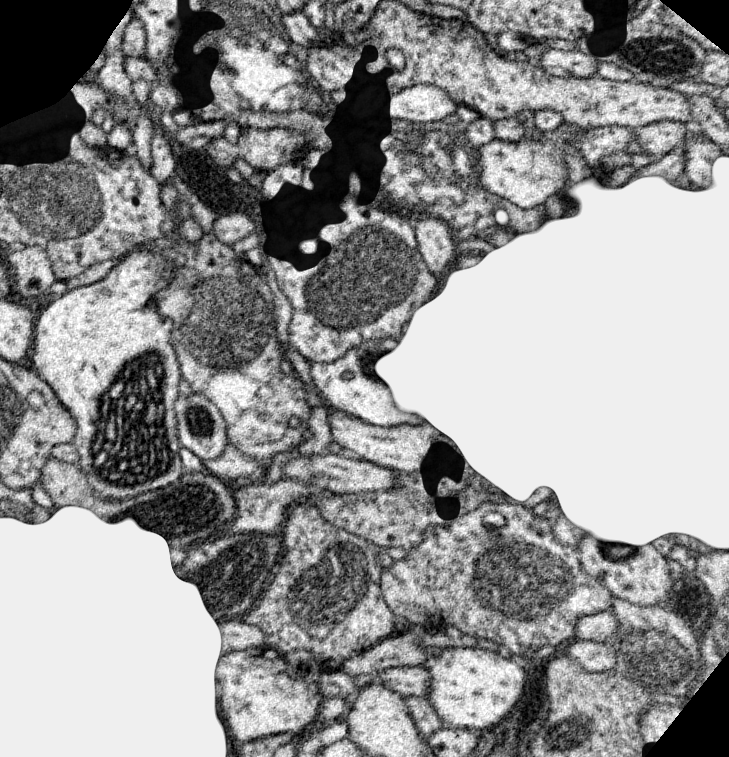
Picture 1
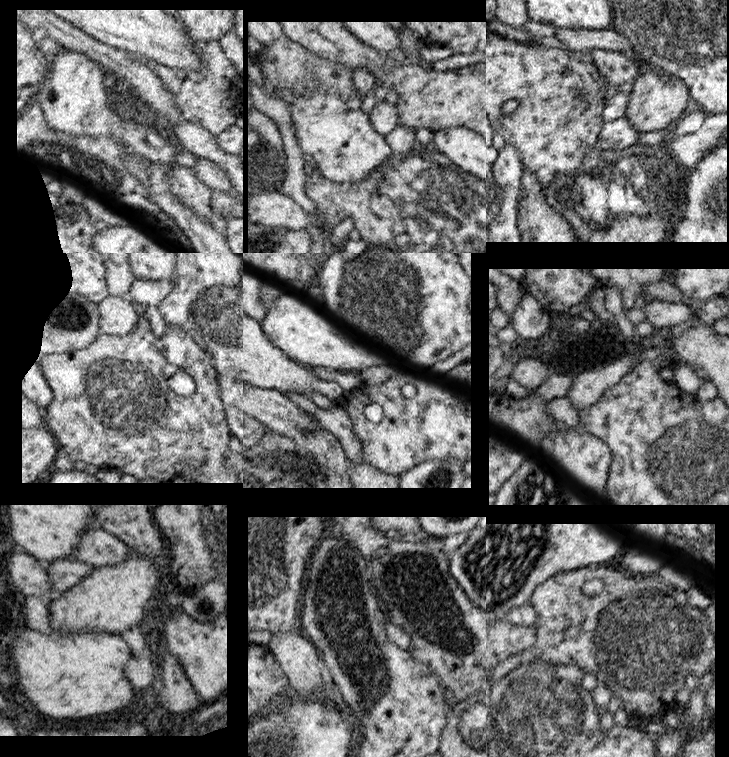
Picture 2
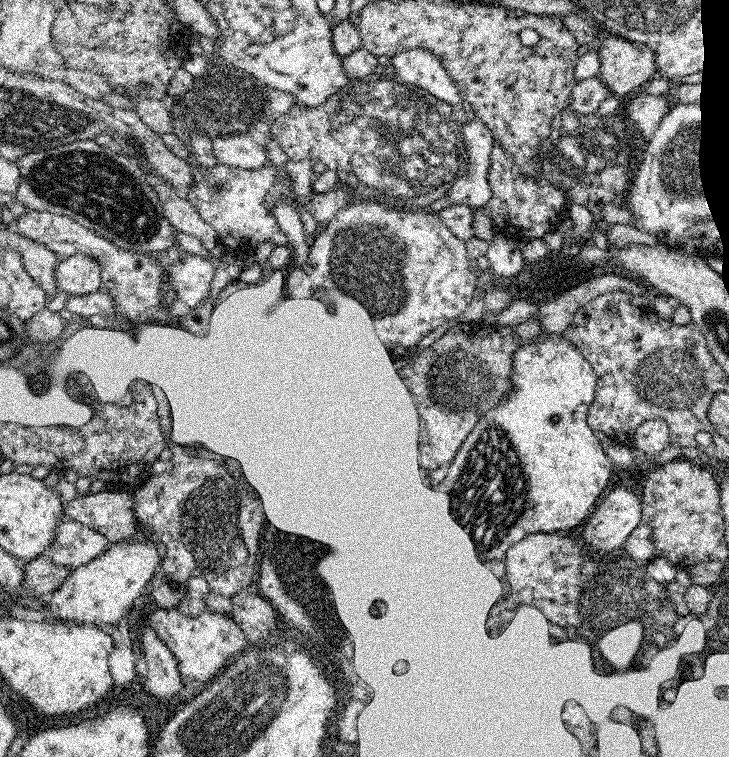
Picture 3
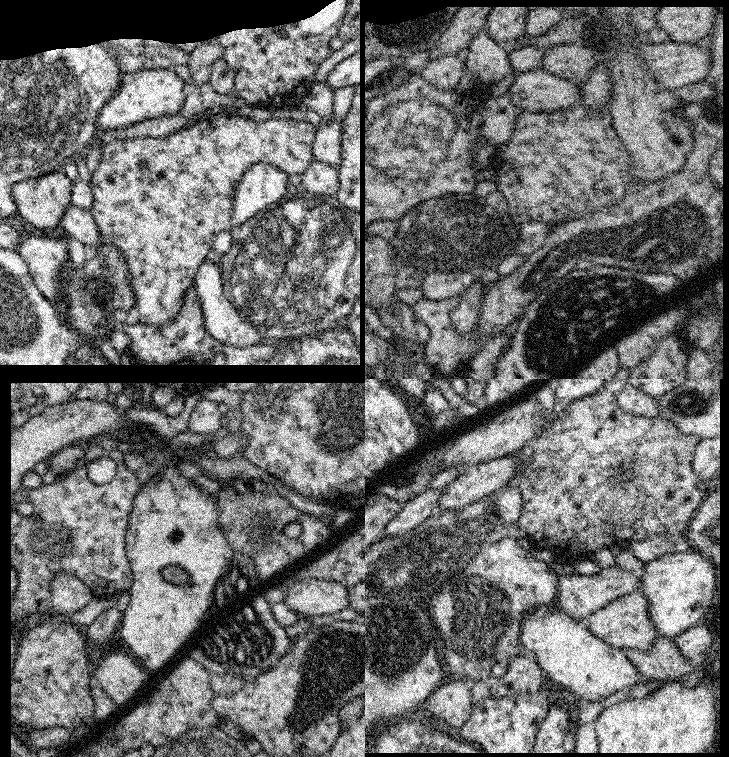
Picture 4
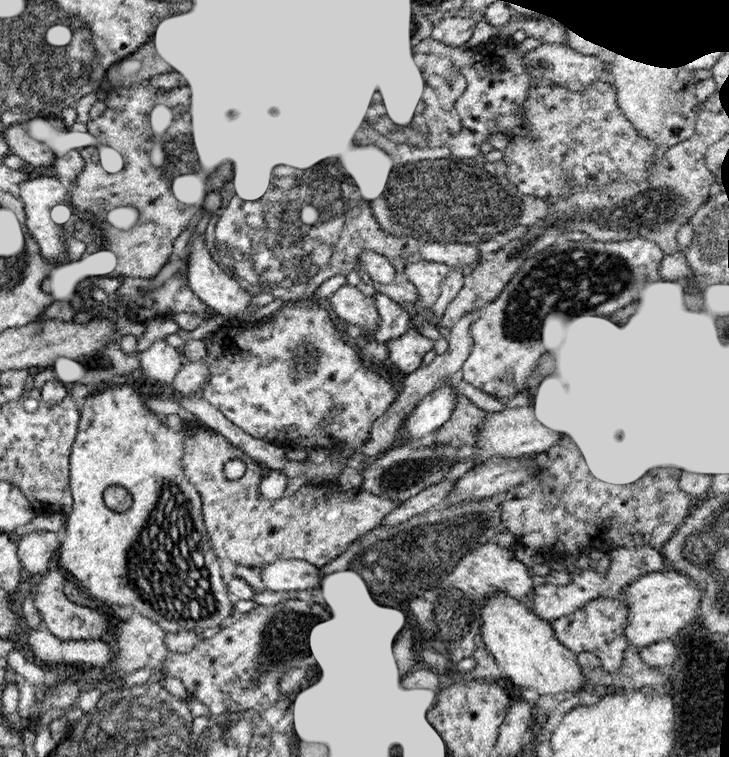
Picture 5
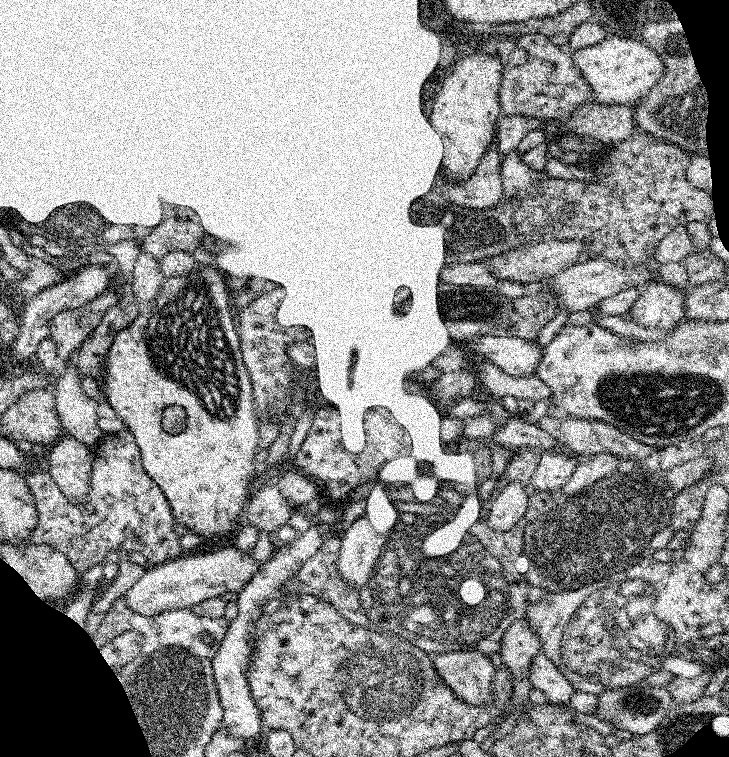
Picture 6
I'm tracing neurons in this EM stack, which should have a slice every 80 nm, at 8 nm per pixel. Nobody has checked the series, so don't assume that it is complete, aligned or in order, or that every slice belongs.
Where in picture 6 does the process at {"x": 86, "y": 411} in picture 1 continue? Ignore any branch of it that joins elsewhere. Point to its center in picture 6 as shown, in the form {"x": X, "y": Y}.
{"x": 186, "y": 353}

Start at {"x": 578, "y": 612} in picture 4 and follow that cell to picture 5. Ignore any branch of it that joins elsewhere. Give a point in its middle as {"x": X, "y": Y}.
{"x": 550, "y": 602}

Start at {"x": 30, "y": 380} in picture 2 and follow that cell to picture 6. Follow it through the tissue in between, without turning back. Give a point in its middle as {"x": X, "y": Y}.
{"x": 703, "y": 173}

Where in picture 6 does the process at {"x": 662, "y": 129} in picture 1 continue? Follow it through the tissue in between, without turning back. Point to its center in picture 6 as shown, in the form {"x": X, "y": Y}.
{"x": 688, "y": 684}

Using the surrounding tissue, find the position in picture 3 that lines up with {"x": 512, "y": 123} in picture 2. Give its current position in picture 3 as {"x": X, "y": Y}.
{"x": 482, "y": 85}

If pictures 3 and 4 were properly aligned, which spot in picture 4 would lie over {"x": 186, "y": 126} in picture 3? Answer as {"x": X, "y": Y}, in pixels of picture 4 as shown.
{"x": 489, "y": 249}

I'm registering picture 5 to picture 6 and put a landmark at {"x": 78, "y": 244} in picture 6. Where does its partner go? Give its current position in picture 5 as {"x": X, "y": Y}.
{"x": 115, "y": 694}

